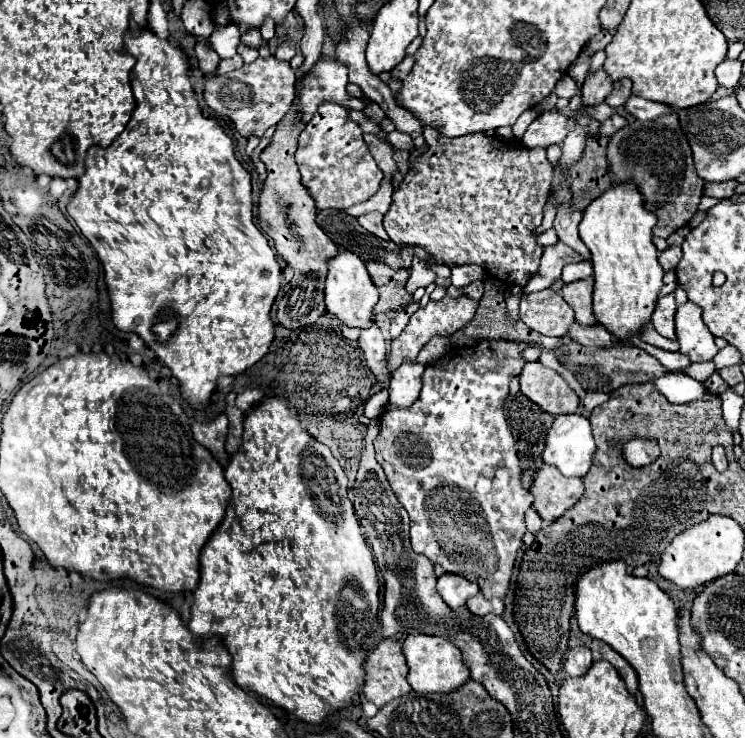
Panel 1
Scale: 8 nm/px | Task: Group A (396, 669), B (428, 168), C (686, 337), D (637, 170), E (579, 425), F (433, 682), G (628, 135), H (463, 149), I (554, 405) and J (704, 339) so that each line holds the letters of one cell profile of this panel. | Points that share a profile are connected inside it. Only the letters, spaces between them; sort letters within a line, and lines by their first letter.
A
B H
C J
D G
E
F
I

